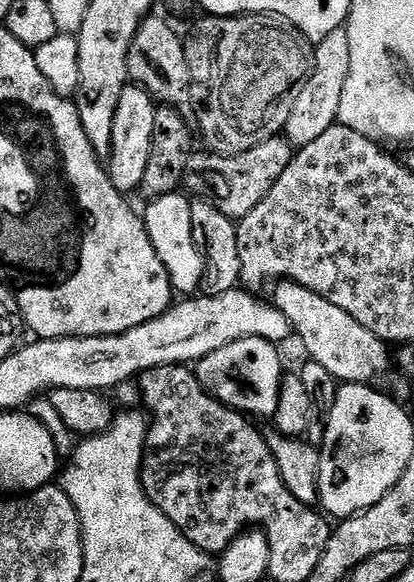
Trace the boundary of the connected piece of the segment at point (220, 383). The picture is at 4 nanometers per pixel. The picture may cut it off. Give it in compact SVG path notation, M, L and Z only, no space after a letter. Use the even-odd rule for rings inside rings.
M248 337L232 345L224 345L224 349L216 349L216 353L208 353L208 357L198 360L196 374L206 392L225 407L241 411L250 417L255 417L254 415L273 417L284 374L278 351L279 348L275 344L256 337Z

